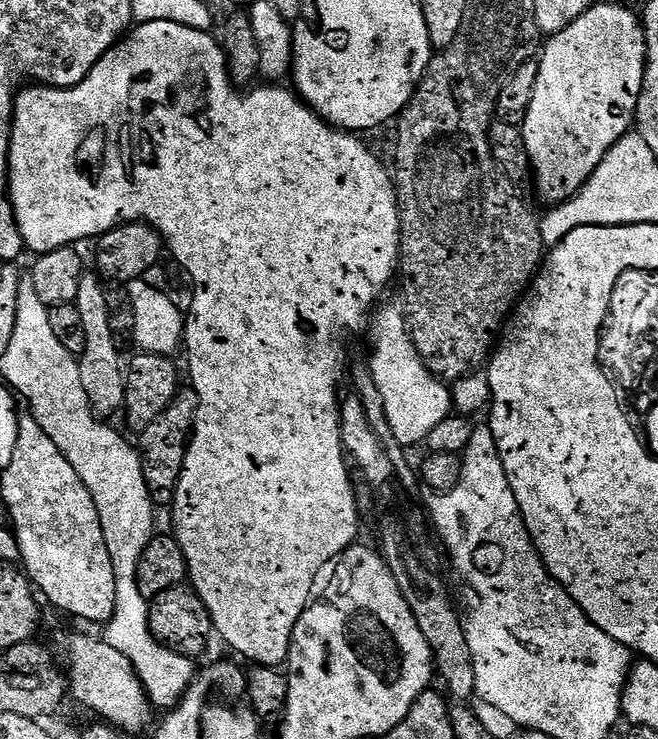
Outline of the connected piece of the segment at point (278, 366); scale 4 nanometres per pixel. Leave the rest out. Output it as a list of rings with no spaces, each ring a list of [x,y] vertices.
[[[146,22],[137,23],[112,49],[86,74],[82,82],[78,82],[73,88],[49,88],[47,86],[24,86],[16,94],[16,105],[12,111],[12,137],[10,138],[10,158],[8,159],[8,194],[12,198],[12,209],[18,222],[18,230],[24,239],[25,249],[32,254],[43,254],[53,252],[59,248],[79,245],[79,240],[88,240],[105,236],[112,228],[119,228],[122,224],[140,221],[152,225],[160,234],[167,251],[192,275],[192,313],[189,311],[184,326],[183,347],[188,347],[188,372],[192,375],[190,386],[198,394],[198,414],[196,415],[196,429],[192,432],[192,440],[188,443],[186,462],[182,466],[182,474],[178,478],[176,496],[172,499],[170,511],[172,511],[171,531],[176,537],[178,546],[182,546],[182,554],[186,554],[186,566],[188,567],[188,580],[191,587],[195,588],[197,594],[202,598],[206,610],[212,619],[212,627],[217,637],[221,636],[234,651],[240,656],[245,656],[256,666],[280,666],[288,659],[288,647],[294,634],[294,626],[298,618],[308,608],[313,599],[312,587],[316,584],[316,575],[323,570],[324,564],[335,561],[343,556],[347,548],[357,543],[360,532],[360,516],[362,509],[356,504],[356,490],[354,480],[348,477],[350,464],[346,459],[344,443],[340,437],[340,379],[345,379],[348,364],[348,339],[352,332],[360,332],[369,327],[369,313],[381,303],[380,295],[384,287],[391,280],[395,281],[398,276],[398,265],[400,262],[400,211],[396,205],[396,190],[394,187],[394,176],[391,171],[384,169],[384,164],[363,144],[359,135],[345,132],[342,128],[334,128],[327,120],[322,119],[313,108],[308,107],[299,95],[291,87],[264,86],[268,88],[249,87],[247,90],[238,90],[237,85],[232,83],[232,75],[228,72],[228,59],[224,56],[224,49],[221,41],[212,37],[211,31],[203,32],[194,30],[190,26],[182,26],[178,22]]]

